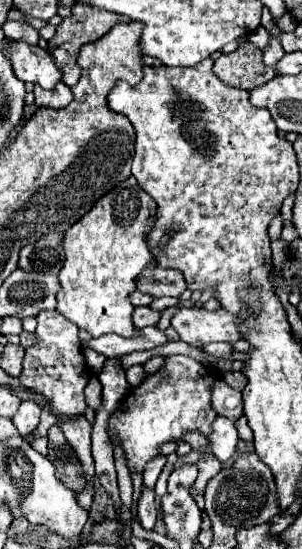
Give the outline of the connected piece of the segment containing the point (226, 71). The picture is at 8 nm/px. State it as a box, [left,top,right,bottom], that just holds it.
[212,41,276,91]

